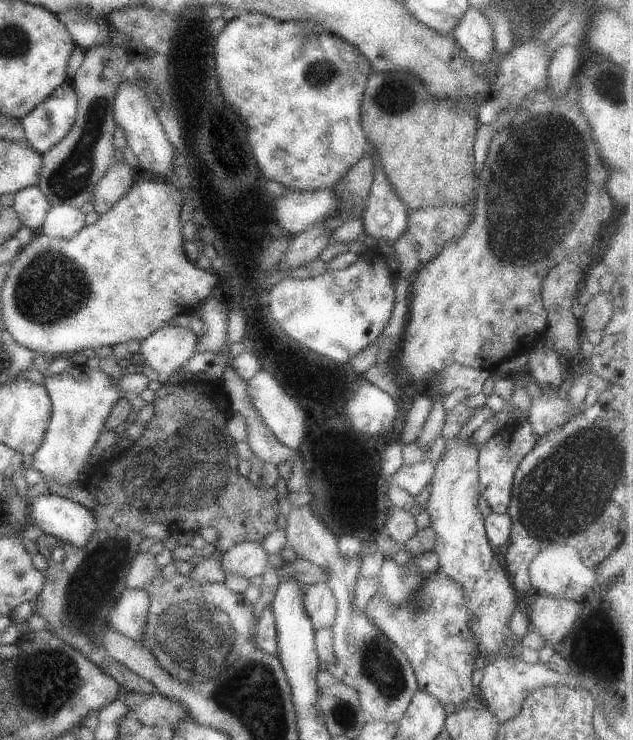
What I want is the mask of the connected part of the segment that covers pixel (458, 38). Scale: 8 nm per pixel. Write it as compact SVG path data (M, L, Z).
M468 9L458 26L447 36L459 44L470 60L492 67L495 47L493 30L490 21L478 9Z

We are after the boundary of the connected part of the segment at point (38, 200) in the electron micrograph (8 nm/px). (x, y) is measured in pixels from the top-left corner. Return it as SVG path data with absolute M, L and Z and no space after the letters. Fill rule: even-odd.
M38 185L23 188L17 192L11 207L22 226L30 228L35 234L40 232L46 214L51 209L48 199L40 192Z

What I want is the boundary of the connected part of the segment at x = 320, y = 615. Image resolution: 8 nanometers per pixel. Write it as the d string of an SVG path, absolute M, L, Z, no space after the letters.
M327 582L306 585L303 601L304 610L308 612L308 616L312 620L314 632L334 626L337 615L337 600Z

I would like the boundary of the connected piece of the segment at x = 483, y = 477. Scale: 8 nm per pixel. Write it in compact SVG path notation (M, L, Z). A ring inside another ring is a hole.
M526 418L523 424L506 425L480 448L480 454L478 454L478 490L480 490L480 496L488 502L488 506L493 512L500 514L507 512L516 469L522 458L534 448L538 439L538 436L532 432L530 422Z

